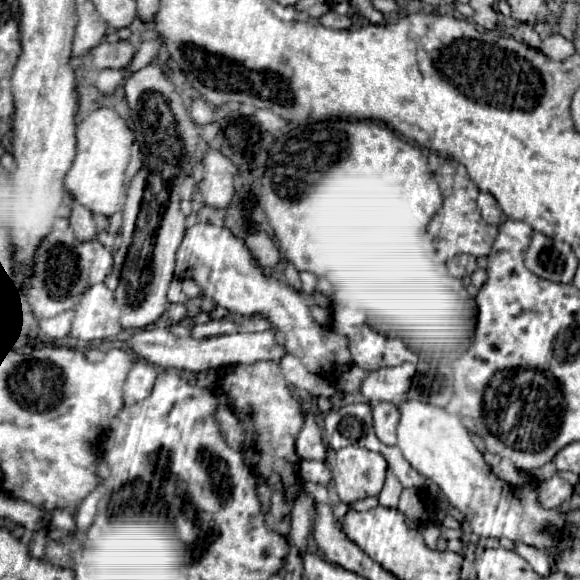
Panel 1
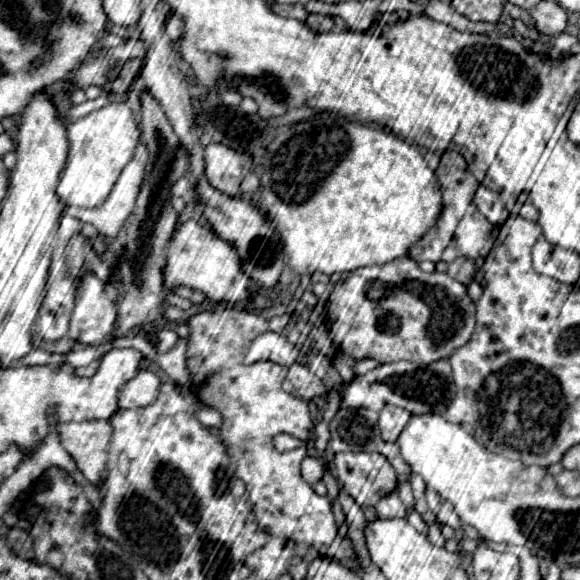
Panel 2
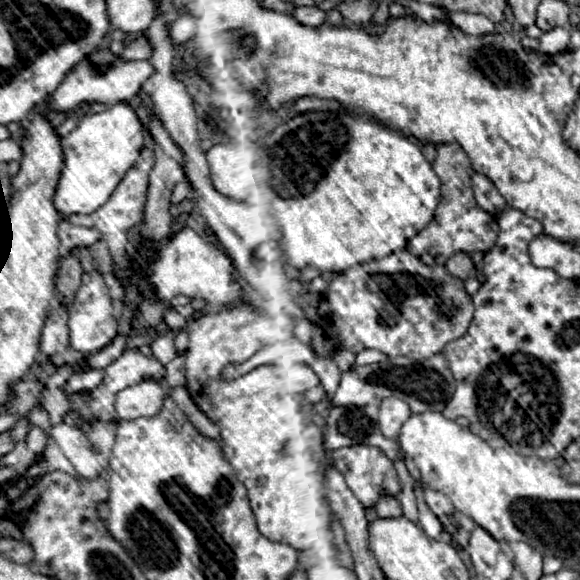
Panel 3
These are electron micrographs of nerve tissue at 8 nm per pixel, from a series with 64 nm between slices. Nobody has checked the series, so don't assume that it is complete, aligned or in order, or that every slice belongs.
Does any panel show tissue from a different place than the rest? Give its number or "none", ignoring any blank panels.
none

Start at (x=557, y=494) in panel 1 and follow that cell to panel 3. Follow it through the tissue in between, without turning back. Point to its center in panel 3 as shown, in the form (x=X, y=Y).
(x=577, y=472)

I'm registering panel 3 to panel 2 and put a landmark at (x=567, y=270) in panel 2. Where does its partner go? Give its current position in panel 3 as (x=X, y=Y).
(x=565, y=264)

